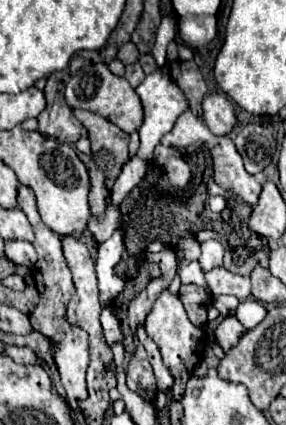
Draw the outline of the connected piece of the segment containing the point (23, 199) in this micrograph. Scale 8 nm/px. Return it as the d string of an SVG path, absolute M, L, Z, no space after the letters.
M24 184L18 186L18 208L28 216L36 240L32 242L36 252L38 252L38 262L32 270L34 274L34 282L36 288L40 292L40 302L34 308L34 312L30 314L30 322L32 328L40 334L48 334L48 338L52 338L52 342L56 342L56 354L54 354L54 362L58 366L60 372L60 380L62 386L66 388L66 398L68 400L84 400L88 396L86 392L86 368L88 368L88 334L82 328L70 326L66 320L66 306L74 294L74 284L72 284L72 274L70 268L64 260L62 254L62 244L60 244L60 236L54 230L48 230L48 226L42 222L38 208L36 208L36 196L32 194L32 190Z

